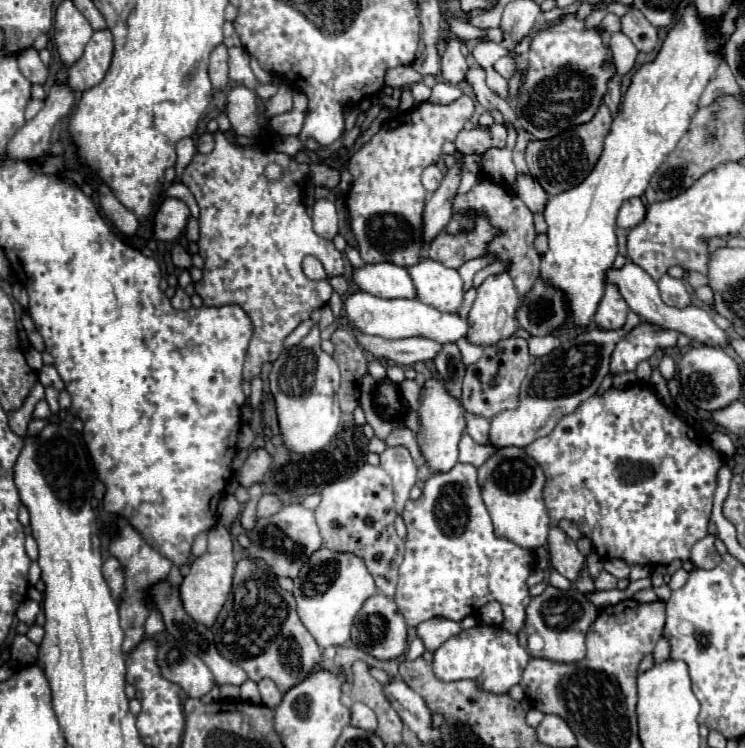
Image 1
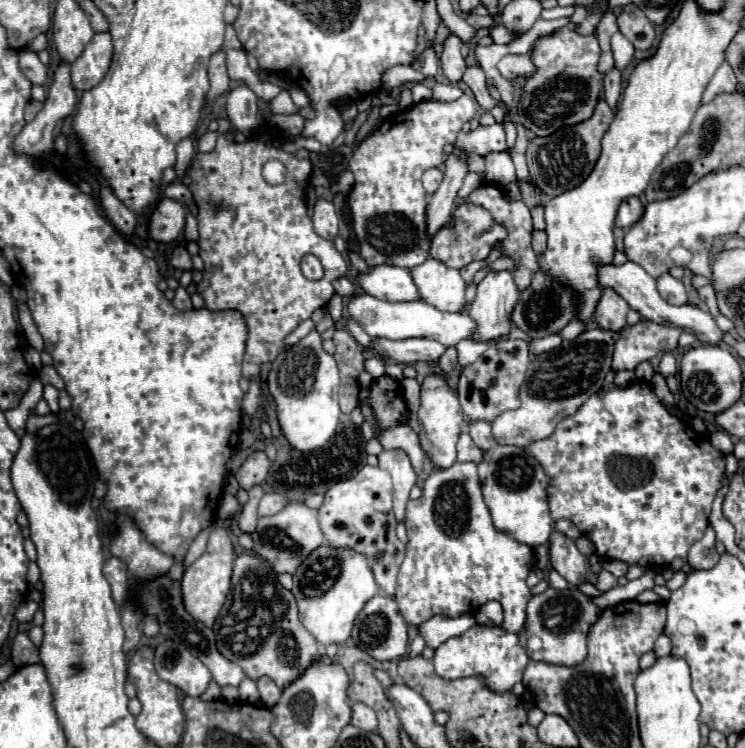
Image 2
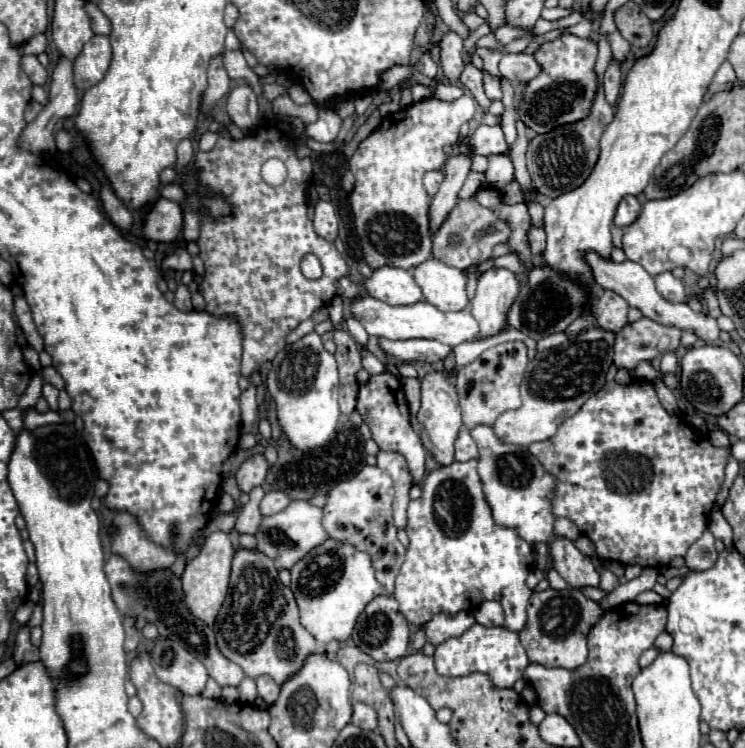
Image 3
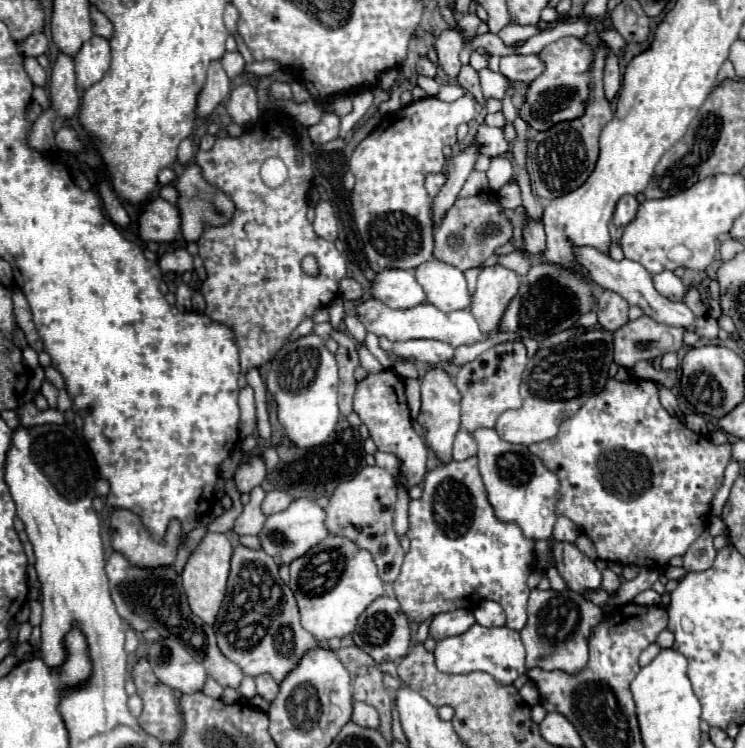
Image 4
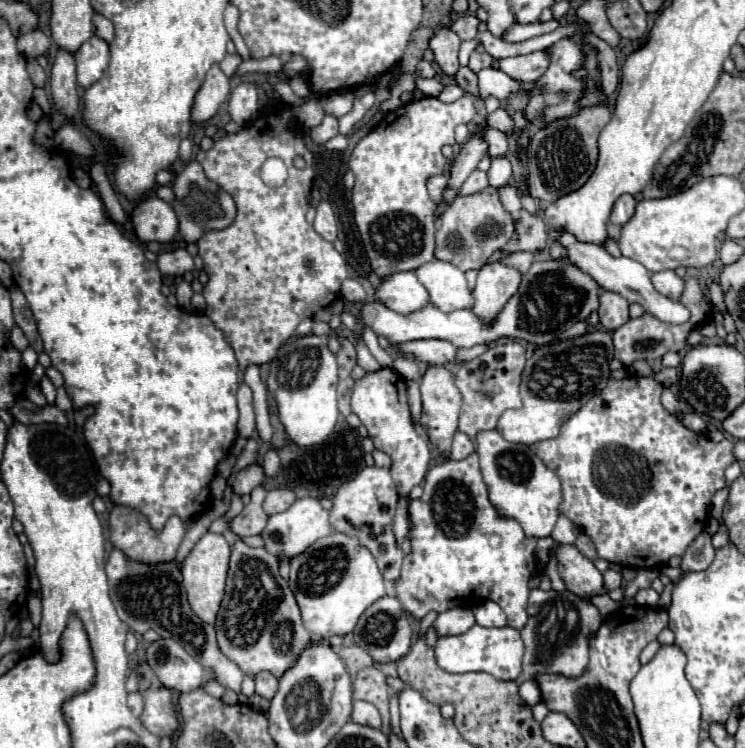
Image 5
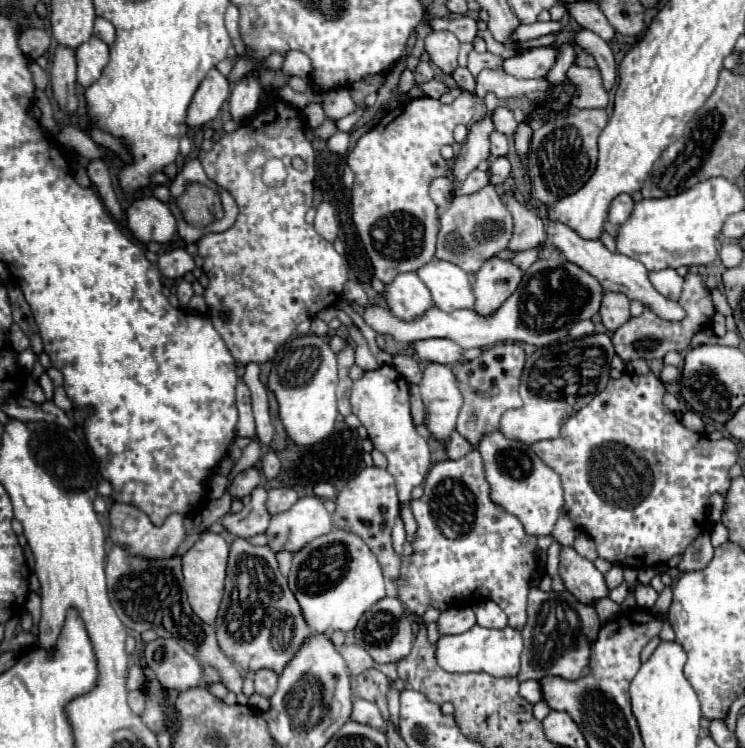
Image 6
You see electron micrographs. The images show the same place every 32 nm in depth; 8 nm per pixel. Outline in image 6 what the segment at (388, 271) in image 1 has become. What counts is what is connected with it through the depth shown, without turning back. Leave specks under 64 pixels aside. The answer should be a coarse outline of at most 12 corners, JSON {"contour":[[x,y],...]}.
{"contour":[[416,272],[398,274],[386,302],[400,320],[416,320],[434,308]]}

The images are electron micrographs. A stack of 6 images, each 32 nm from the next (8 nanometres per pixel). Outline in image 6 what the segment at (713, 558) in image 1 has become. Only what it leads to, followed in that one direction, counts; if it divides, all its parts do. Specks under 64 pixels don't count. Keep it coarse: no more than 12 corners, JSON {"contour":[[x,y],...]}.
{"contour":[[702,532],[676,566],[680,572],[700,570],[714,556],[710,534]]}

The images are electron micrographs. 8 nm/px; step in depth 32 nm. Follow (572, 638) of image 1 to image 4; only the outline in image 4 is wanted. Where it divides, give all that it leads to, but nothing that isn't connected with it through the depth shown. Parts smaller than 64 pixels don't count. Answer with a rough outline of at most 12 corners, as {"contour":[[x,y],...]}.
{"contour":[[568,588],[528,600],[526,672],[580,672],[602,610]]}

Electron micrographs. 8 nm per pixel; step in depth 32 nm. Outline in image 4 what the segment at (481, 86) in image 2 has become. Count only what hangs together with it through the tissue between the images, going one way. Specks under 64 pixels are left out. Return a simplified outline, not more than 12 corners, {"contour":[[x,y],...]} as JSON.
{"contour":[[462,66],[456,80],[466,92],[486,104],[480,92],[478,72]]}

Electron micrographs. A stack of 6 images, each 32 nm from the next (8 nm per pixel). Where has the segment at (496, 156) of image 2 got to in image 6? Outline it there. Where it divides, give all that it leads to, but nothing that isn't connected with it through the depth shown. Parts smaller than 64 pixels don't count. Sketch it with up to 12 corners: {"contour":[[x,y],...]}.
{"contour":[[494,158],[492,184],[502,184],[510,176],[508,158]]}

